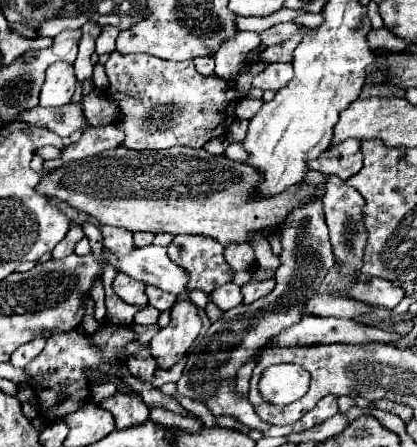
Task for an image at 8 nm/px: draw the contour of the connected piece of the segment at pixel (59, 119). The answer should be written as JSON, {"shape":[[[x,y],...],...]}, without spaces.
{"shape":[[[66,104],[62,108],[36,106],[20,112],[16,120],[28,124],[28,128],[46,128],[58,136],[70,136],[74,130],[86,128],[86,120],[80,116],[80,104]]]}

